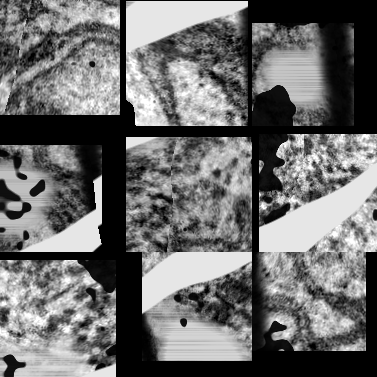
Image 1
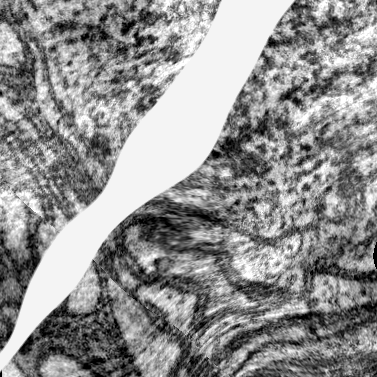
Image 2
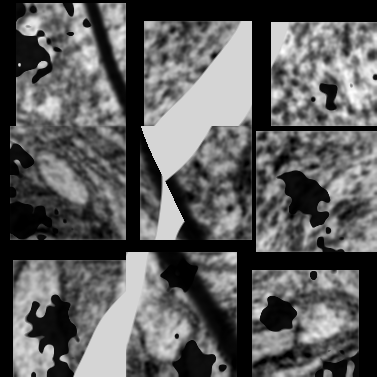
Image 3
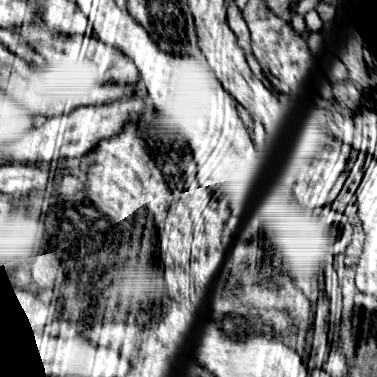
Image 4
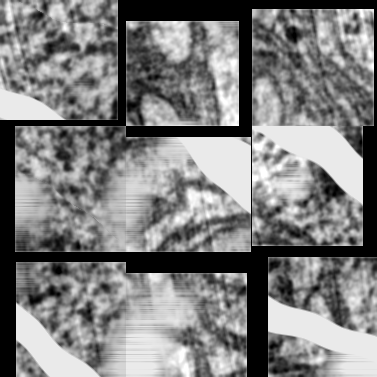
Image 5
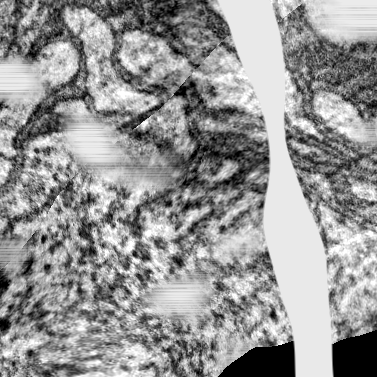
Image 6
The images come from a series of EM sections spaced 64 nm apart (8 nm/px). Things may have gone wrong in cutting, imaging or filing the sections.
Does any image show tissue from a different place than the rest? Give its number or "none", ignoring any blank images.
4

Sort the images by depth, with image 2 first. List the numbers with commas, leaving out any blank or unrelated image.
2, 5, 1, 3, 6

